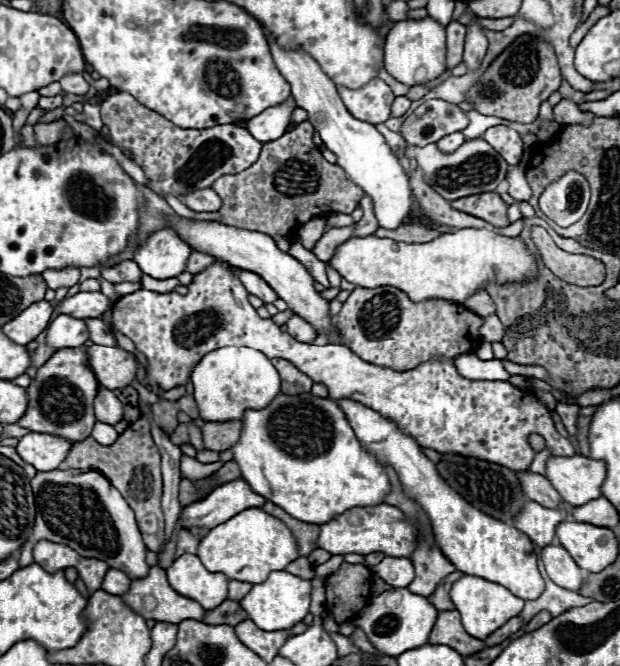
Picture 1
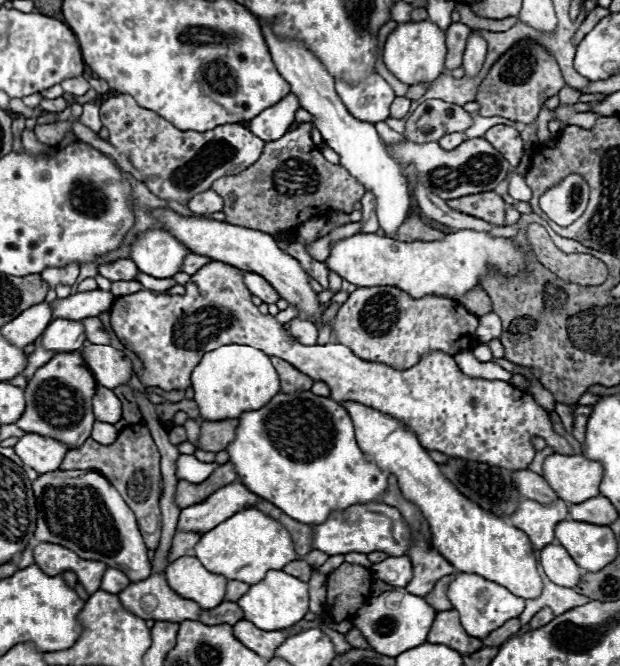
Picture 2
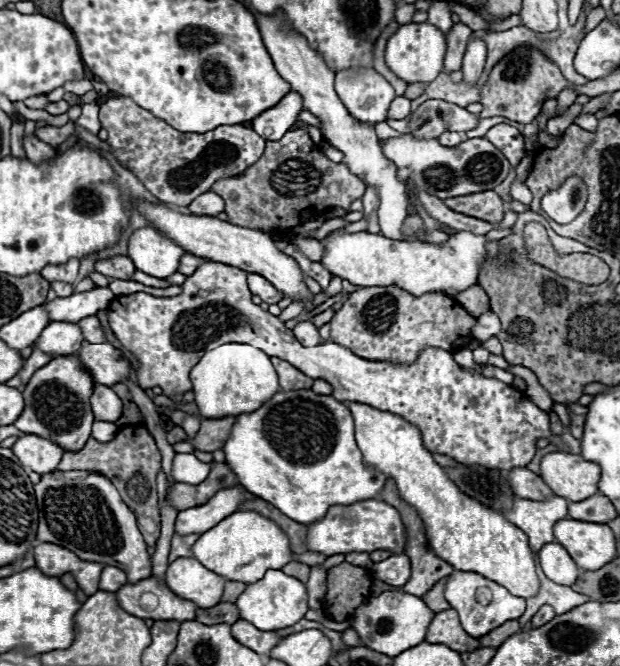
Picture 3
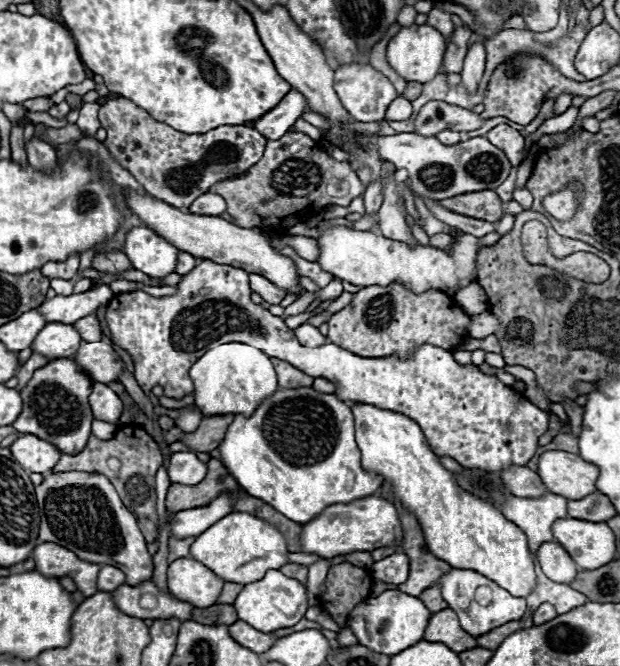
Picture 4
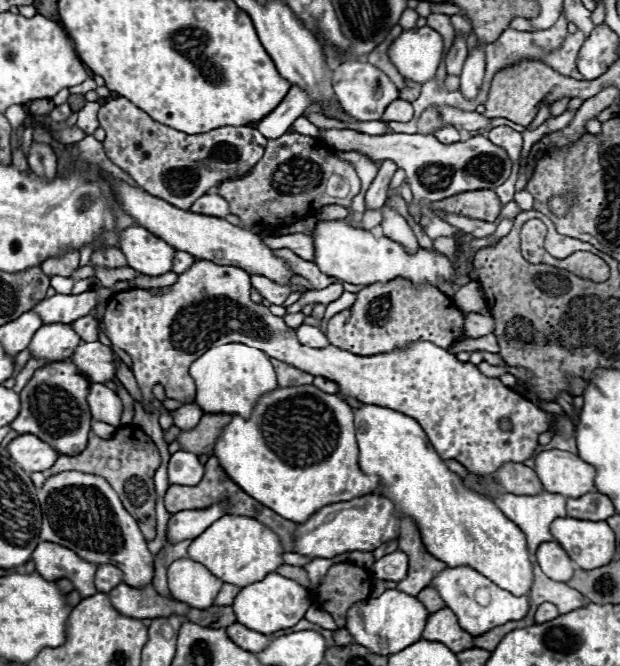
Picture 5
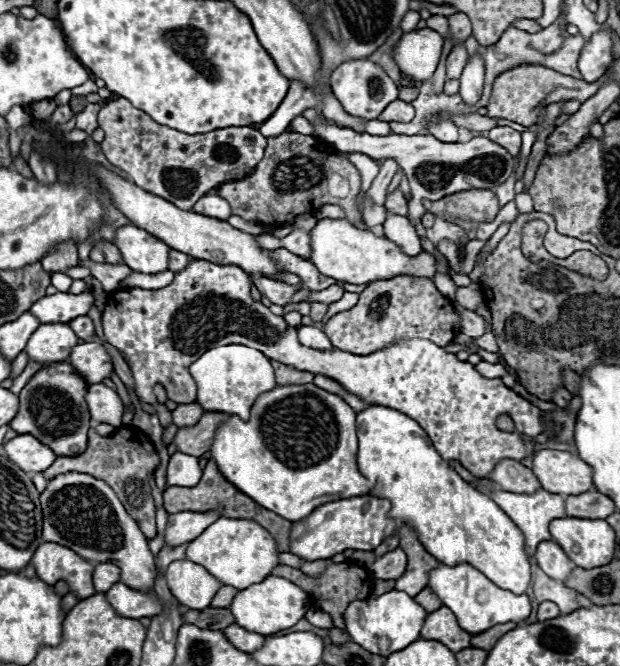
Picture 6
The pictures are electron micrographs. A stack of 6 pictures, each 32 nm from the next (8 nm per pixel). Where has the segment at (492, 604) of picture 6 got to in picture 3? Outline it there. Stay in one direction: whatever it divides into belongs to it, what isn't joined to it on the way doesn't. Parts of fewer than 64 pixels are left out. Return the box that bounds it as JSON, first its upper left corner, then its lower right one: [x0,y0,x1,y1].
[444,570,526,638]

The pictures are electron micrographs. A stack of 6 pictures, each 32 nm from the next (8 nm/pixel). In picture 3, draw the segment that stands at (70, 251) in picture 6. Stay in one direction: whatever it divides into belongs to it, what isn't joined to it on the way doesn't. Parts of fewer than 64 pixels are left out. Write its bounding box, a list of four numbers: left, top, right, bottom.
[40,260,78,284]

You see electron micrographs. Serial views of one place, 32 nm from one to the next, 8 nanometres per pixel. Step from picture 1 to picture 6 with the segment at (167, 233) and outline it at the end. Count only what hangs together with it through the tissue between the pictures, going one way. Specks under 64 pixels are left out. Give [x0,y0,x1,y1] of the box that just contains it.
[116,226,172,274]

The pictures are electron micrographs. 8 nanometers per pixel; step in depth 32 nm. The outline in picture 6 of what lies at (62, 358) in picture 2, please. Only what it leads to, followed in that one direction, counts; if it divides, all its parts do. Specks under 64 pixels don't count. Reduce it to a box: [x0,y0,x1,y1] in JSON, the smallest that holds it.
[10,362,90,456]

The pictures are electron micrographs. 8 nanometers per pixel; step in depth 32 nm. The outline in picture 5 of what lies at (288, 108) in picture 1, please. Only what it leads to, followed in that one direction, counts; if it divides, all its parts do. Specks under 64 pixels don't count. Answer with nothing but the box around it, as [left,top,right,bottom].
[256,86,312,138]

